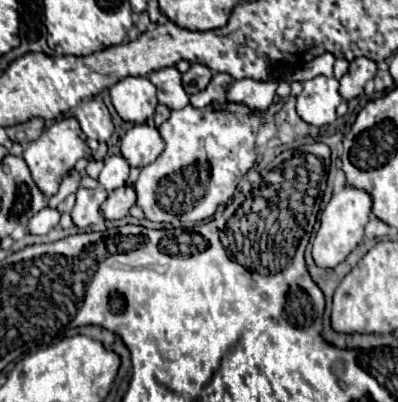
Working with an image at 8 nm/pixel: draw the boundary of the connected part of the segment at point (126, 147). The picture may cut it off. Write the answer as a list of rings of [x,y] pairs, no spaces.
[[[136,124],[120,140],[120,154],[130,168],[144,168],[164,150],[164,142],[154,124]]]

